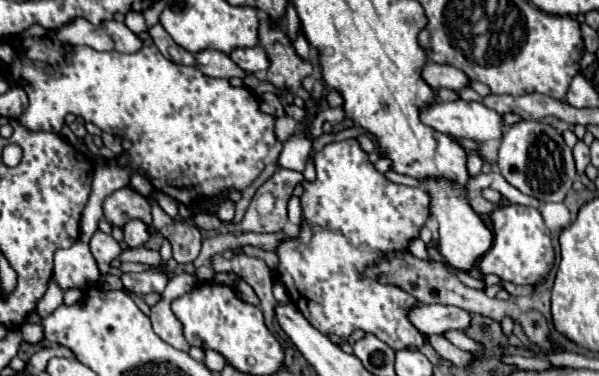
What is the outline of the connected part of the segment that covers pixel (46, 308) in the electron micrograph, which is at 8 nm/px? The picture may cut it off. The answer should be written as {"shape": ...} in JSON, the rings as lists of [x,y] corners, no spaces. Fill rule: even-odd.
{"shape":[[[51,280],[44,296],[37,302],[34,312],[37,312],[40,318],[45,318],[63,303],[63,295],[64,291],[55,284],[55,280]]]}

